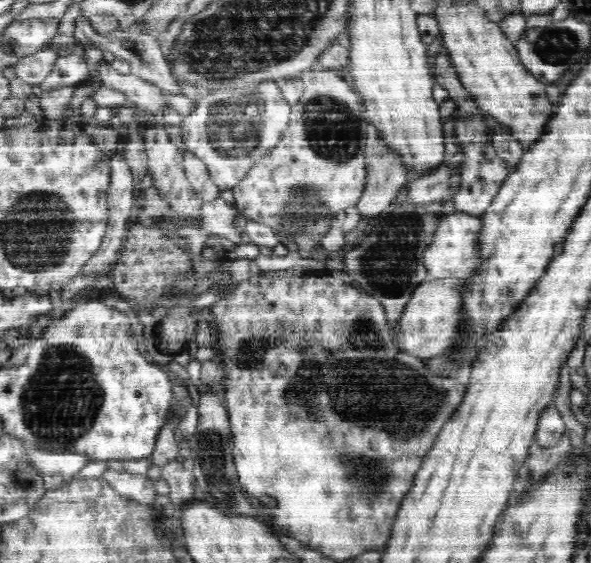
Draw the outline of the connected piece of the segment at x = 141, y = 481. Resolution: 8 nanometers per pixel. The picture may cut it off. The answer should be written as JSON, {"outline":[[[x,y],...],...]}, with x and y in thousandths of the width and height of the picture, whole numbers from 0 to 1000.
{"outline":[[[181,833],[171,842],[186,865],[191,865],[206,883],[255,897],[264,883],[261,858],[245,844]]]}

